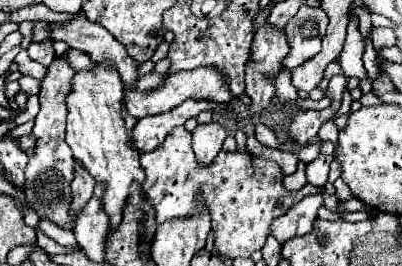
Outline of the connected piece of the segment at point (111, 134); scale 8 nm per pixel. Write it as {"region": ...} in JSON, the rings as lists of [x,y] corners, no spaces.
{"region":[[[97,63],[93,69],[77,71],[71,81],[71,93],[65,99],[67,103],[67,133],[65,141],[73,151],[73,157],[85,165],[85,169],[95,177],[95,181],[105,183],[103,209],[111,219],[111,229],[119,225],[123,217],[123,207],[129,195],[129,185],[133,181],[143,183],[145,173],[139,165],[139,151],[127,145],[127,131],[121,117],[123,105],[123,83],[115,67]]]}

